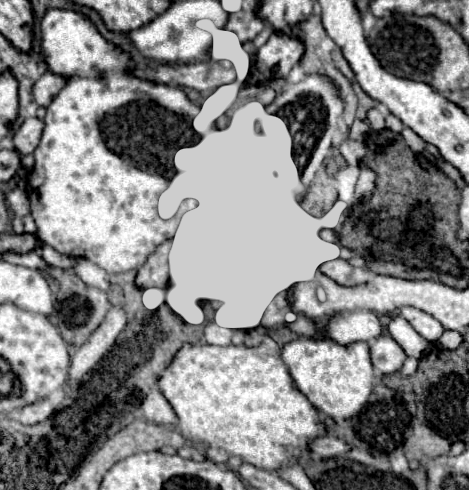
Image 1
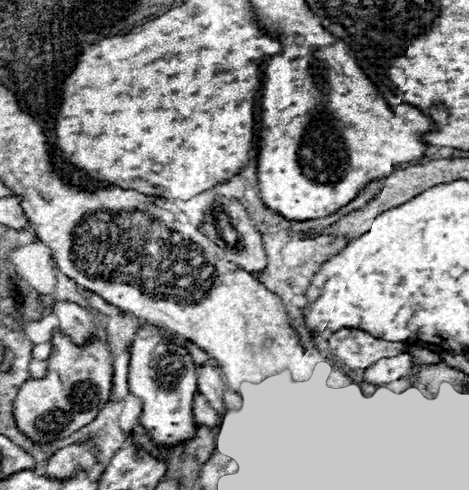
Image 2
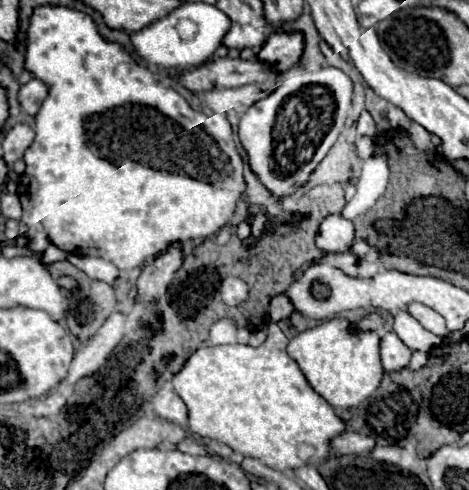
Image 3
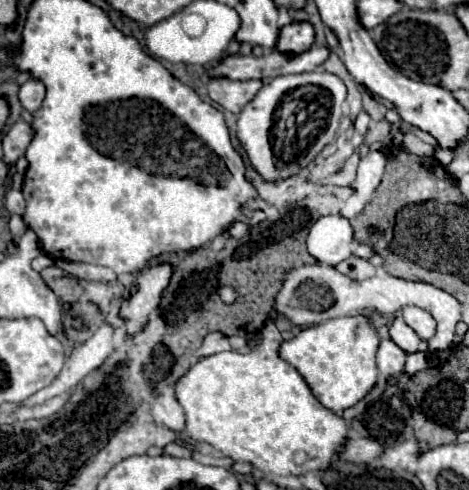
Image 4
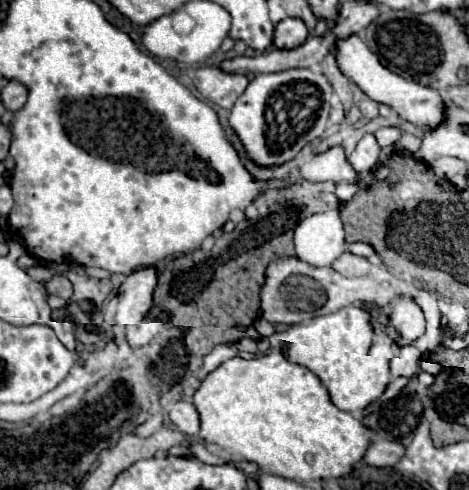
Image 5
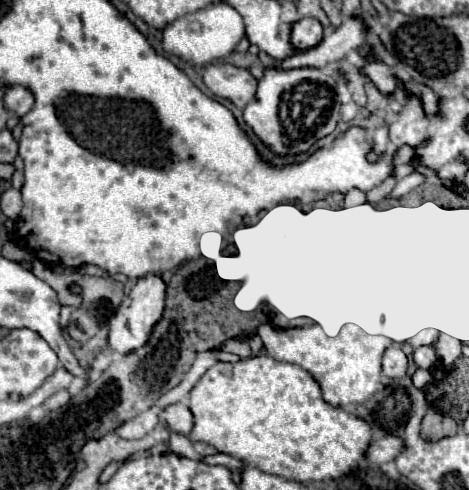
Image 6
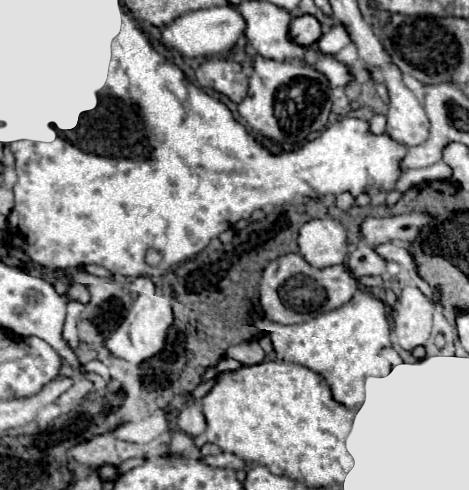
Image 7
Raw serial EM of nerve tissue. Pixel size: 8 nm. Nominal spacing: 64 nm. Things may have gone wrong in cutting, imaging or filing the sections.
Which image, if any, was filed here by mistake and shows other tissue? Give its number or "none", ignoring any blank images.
2

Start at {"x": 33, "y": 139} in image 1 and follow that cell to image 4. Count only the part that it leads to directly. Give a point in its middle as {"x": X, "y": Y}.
{"x": 15, "y": 143}

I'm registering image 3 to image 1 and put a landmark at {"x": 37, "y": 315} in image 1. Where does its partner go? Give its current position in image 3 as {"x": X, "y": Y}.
{"x": 43, "y": 311}

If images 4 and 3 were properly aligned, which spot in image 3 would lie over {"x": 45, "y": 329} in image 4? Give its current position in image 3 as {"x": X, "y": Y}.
{"x": 51, "y": 325}

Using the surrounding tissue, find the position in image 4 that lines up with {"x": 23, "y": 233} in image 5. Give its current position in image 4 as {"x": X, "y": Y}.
{"x": 34, "y": 235}

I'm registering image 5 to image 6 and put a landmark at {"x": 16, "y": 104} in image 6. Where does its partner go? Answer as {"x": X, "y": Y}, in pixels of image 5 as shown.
{"x": 5, "y": 102}

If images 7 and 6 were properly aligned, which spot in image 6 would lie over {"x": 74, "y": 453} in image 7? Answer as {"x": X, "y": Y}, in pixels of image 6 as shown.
{"x": 67, "y": 451}

